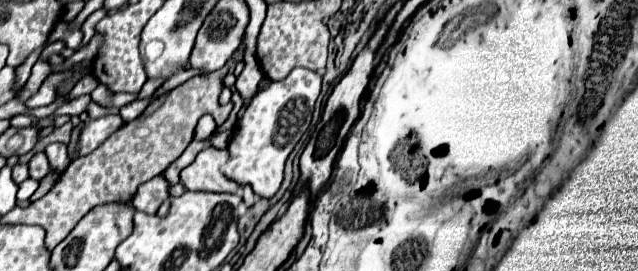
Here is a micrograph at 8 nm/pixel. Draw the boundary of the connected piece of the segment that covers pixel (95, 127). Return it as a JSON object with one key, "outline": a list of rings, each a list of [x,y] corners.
{"outline":[[[108,114],[96,120],[88,120],[82,134],[80,134],[80,150],[78,156],[90,154],[94,148],[98,148],[110,134],[114,134],[118,128],[122,128],[126,122],[118,114]]]}

